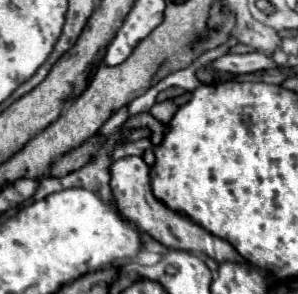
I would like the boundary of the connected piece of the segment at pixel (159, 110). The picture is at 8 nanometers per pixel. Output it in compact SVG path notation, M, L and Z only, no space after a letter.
M186 92L184 96L178 96L178 98L172 98L172 100L166 100L166 102L160 102L160 104L154 104L152 110L150 110L150 114L152 114L156 120L160 120L162 124L168 124L170 118L174 116L174 112L178 110L178 106L182 106L188 98L190 98L190 94Z

